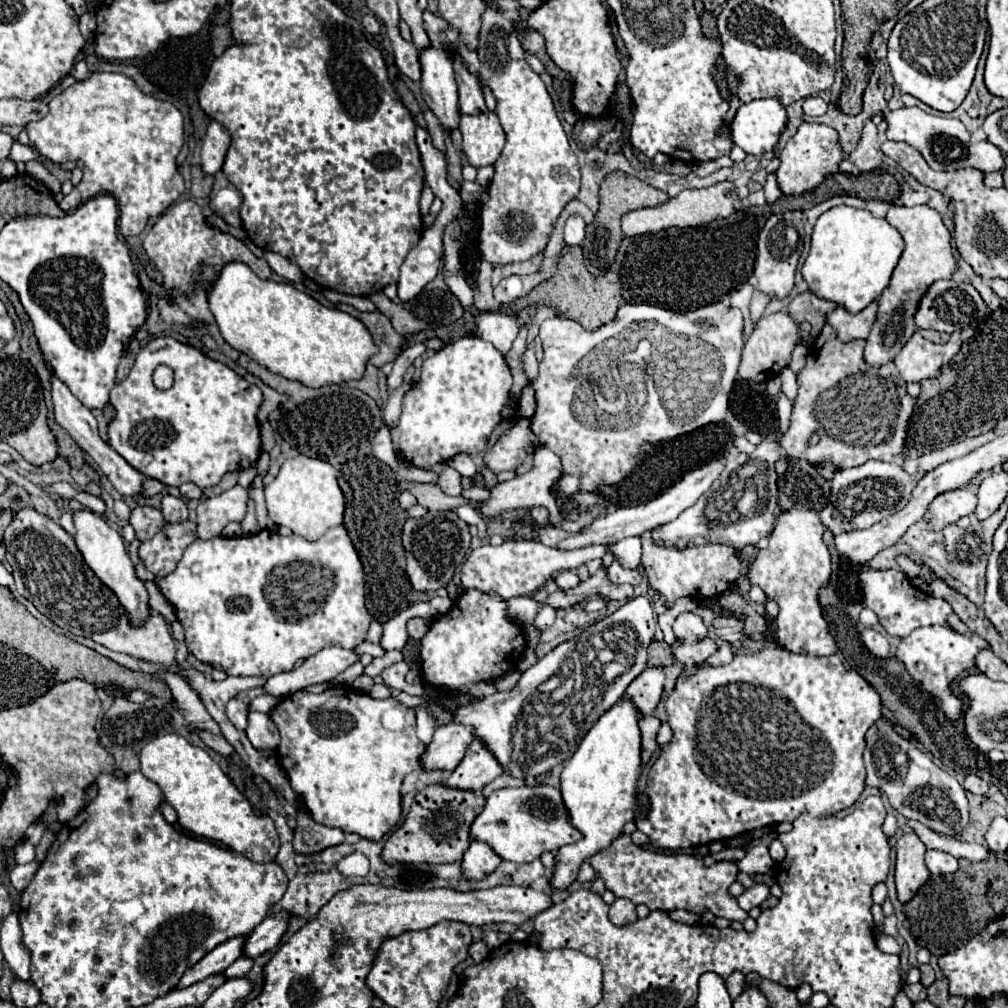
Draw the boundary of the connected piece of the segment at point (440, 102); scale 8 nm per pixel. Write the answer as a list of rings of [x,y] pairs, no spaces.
[[[427,48],[419,54],[419,60],[423,100],[435,112],[441,126],[451,132],[459,126],[461,118],[451,56],[439,48]]]

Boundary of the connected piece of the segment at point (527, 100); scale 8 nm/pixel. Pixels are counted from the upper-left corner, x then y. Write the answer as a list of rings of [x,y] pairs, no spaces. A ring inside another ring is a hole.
[[[487,2],[481,22],[477,48],[481,60],[479,76],[497,98],[495,114],[507,134],[507,144],[495,162],[489,200],[481,206],[479,250],[491,264],[505,266],[525,262],[547,246],[557,216],[579,192],[581,172],[563,124],[557,118],[553,98],[545,82],[525,60],[515,22],[505,18],[495,2]]]

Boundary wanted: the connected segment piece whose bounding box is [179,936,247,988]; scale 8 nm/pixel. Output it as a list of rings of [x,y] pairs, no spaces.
[[[237,936],[231,938],[223,944],[219,944],[219,948],[211,950],[203,960],[199,960],[199,964],[195,964],[195,968],[189,968],[183,976],[183,980],[179,982],[179,988],[191,986],[195,982],[205,980],[211,974],[219,974],[223,972],[227,966],[231,966],[237,958],[243,956],[243,946],[245,946],[247,936]]]

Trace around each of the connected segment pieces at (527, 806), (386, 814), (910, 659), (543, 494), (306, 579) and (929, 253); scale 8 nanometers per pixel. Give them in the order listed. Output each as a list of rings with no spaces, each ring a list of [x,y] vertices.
[[[535,784],[523,788],[495,790],[471,826],[475,840],[487,842],[503,860],[533,862],[543,852],[555,852],[565,844],[575,844],[583,836],[569,822],[569,812],[563,804],[561,792],[549,784]]]
[[[331,686],[327,688],[325,692],[321,694],[309,694],[309,692],[295,692],[291,696],[287,696],[285,700],[281,700],[273,712],[271,712],[271,718],[275,720],[279,732],[281,732],[281,744],[277,748],[277,756],[279,756],[279,764],[281,768],[287,772],[289,776],[289,782],[291,782],[291,788],[299,794],[299,798],[303,800],[303,804],[307,806],[307,810],[311,812],[313,820],[317,824],[323,824],[323,826],[331,826],[331,828],[341,828],[345,834],[359,834],[361,838],[365,840],[381,840],[393,826],[397,826],[399,818],[401,818],[401,784],[405,780],[407,774],[415,772],[415,770],[421,770],[421,758],[425,754],[425,744],[419,740],[417,736],[417,724],[415,724],[415,712],[403,704],[399,704],[397,700],[393,698],[387,698],[387,700],[375,700],[371,698],[369,694],[365,692],[357,692],[357,690],[351,690],[349,686]]]
[[[927,626],[927,628],[917,628],[909,636],[901,638],[901,644],[895,652],[895,656],[905,664],[907,672],[911,674],[913,680],[921,682],[923,690],[935,698],[935,704],[939,712],[947,720],[959,720],[963,716],[963,698],[953,694],[949,684],[965,670],[975,668],[975,658],[981,650],[989,650],[991,646],[975,632],[971,634],[959,634],[953,628],[947,626]]]
[[[539,446],[535,452],[537,452],[535,454],[535,464],[533,464],[533,468],[527,474],[515,476],[513,480],[501,482],[501,484],[497,484],[497,486],[491,488],[491,498],[487,502],[483,502],[483,506],[481,506],[481,514],[483,516],[497,516],[499,512],[513,510],[513,508],[535,508],[535,506],[543,506],[553,516],[553,522],[559,526],[559,510],[557,510],[557,504],[555,504],[555,498],[551,496],[551,486],[563,474],[561,458],[553,450],[549,450],[547,446]]]
[[[335,526],[335,528],[327,530],[317,542],[307,542],[301,536],[295,536],[295,534],[281,536],[281,534],[269,532],[269,530],[261,530],[259,534],[253,534],[253,536],[237,536],[237,538],[217,536],[217,538],[211,538],[211,540],[195,540],[193,544],[189,544],[185,548],[185,554],[179,560],[175,572],[171,576],[165,576],[157,584],[163,592],[163,596],[173,606],[173,610],[177,614],[177,620],[185,628],[185,642],[187,642],[189,652],[197,660],[201,660],[203,664],[211,664],[213,668],[225,670],[229,676],[265,676],[265,678],[271,678],[275,674],[293,670],[293,664],[297,660],[307,660],[327,646],[357,648],[361,642],[365,642],[369,624],[373,622],[373,618],[363,618],[365,572],[363,572],[363,564],[359,560],[359,554],[357,554],[357,550],[353,546],[353,540],[349,538],[345,526]]]
[[[891,206],[885,218],[901,232],[905,240],[905,250],[899,258],[889,286],[879,296],[879,316],[871,328],[865,346],[865,360],[871,366],[891,362],[901,352],[901,348],[917,330],[915,314],[929,286],[941,278],[951,278],[959,268],[951,248],[951,234],[937,210],[929,206]]]

